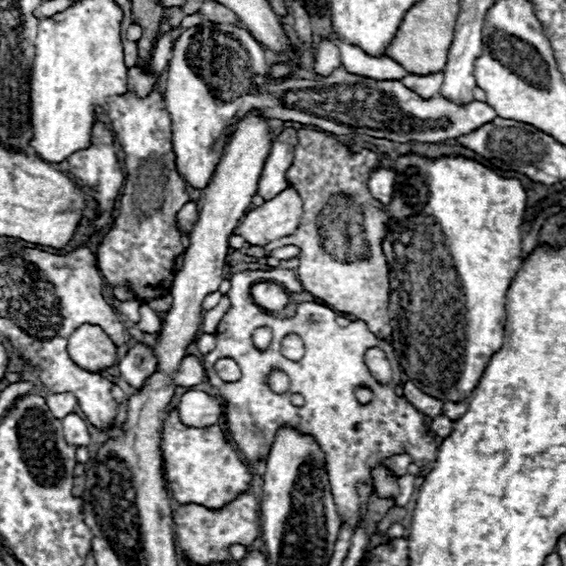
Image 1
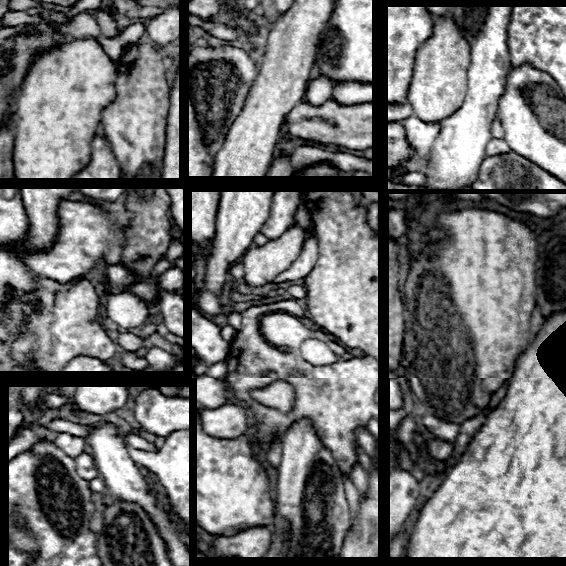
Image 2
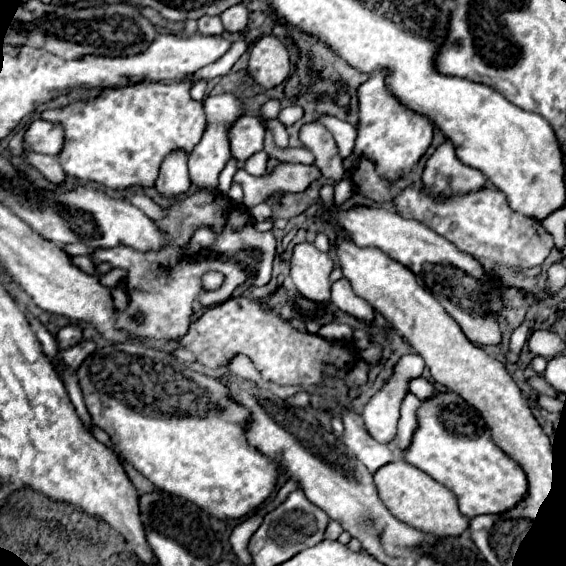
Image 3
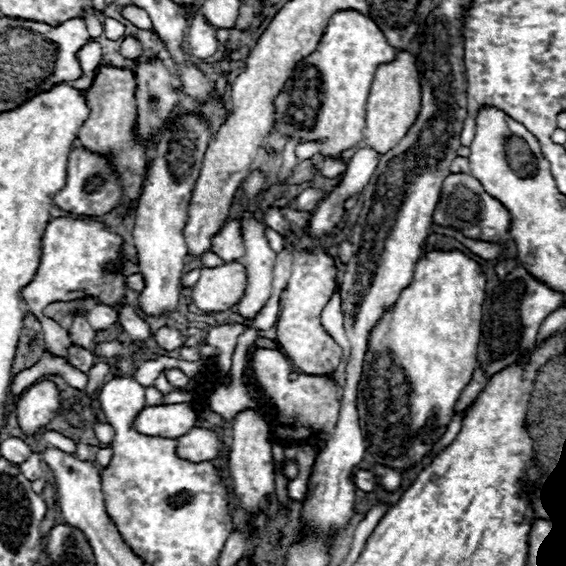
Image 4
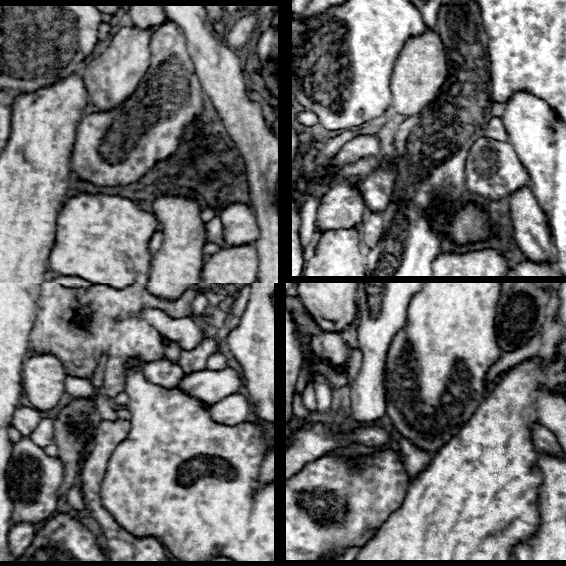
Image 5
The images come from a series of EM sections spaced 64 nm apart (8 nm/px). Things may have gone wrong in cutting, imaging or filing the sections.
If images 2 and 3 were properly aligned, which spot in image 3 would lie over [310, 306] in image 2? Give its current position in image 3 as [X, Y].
[255, 297]

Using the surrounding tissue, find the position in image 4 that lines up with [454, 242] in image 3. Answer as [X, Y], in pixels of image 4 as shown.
[143, 161]

